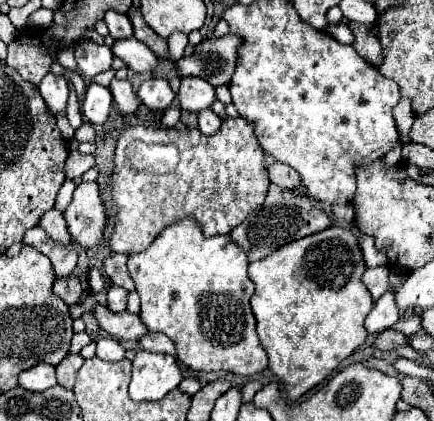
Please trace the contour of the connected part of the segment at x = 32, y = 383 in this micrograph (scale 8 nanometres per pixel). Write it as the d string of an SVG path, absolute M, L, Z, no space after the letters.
M45 362L33 366L31 370L25 370L19 376L19 386L23 386L25 390L31 390L31 392L43 392L55 384L57 384L55 368L45 364Z

